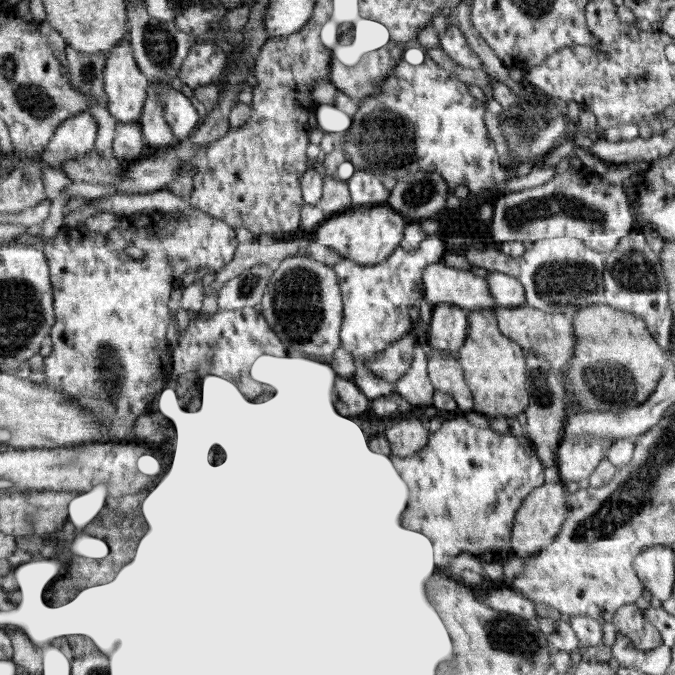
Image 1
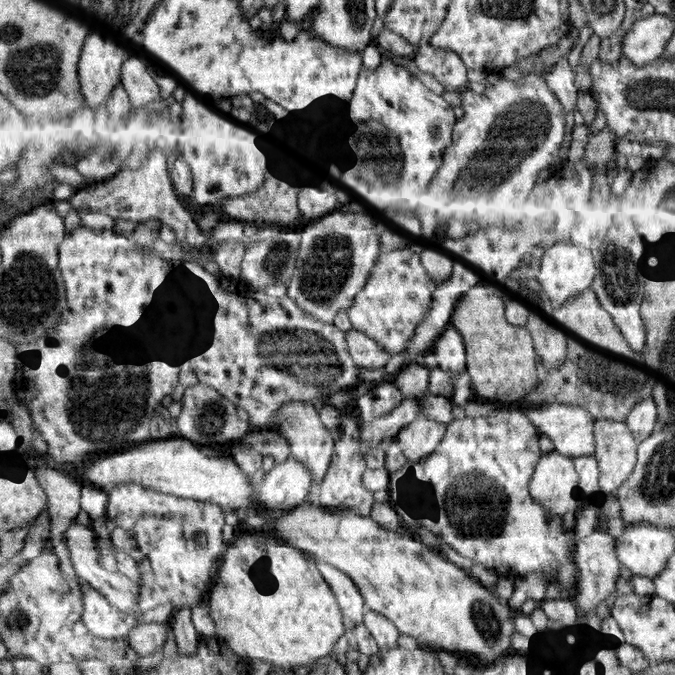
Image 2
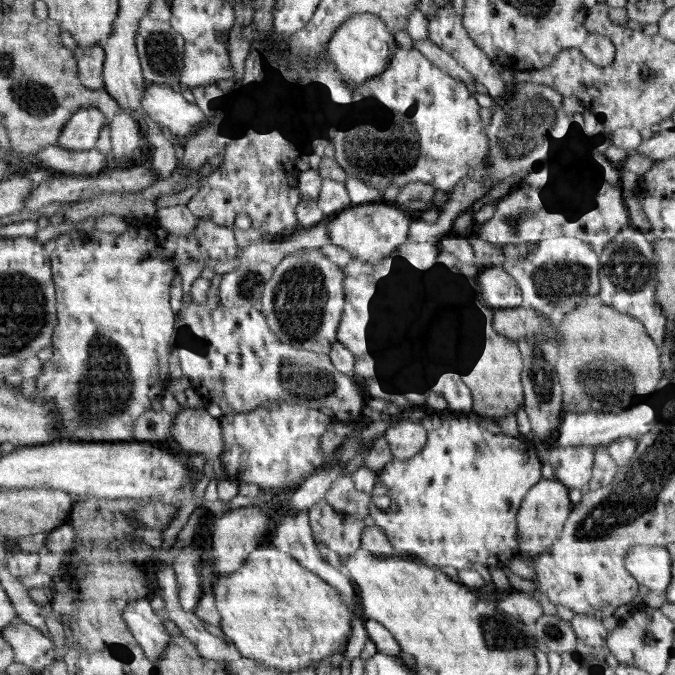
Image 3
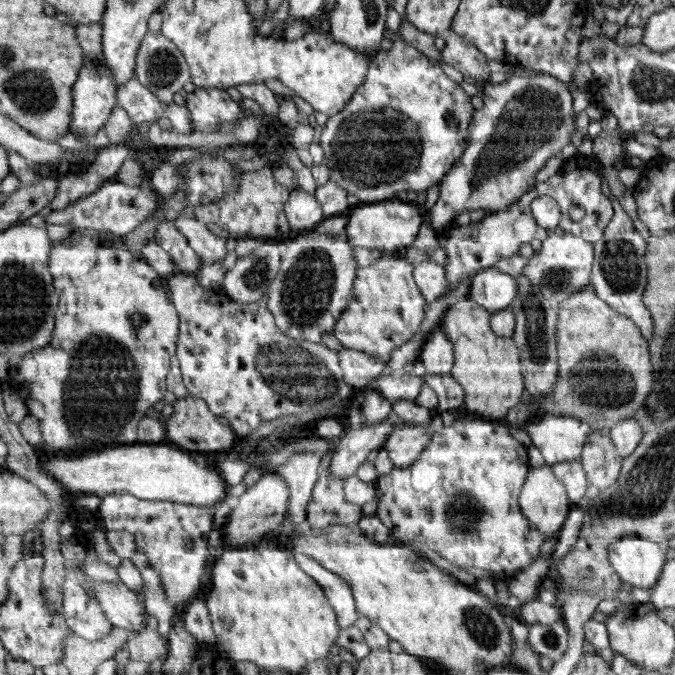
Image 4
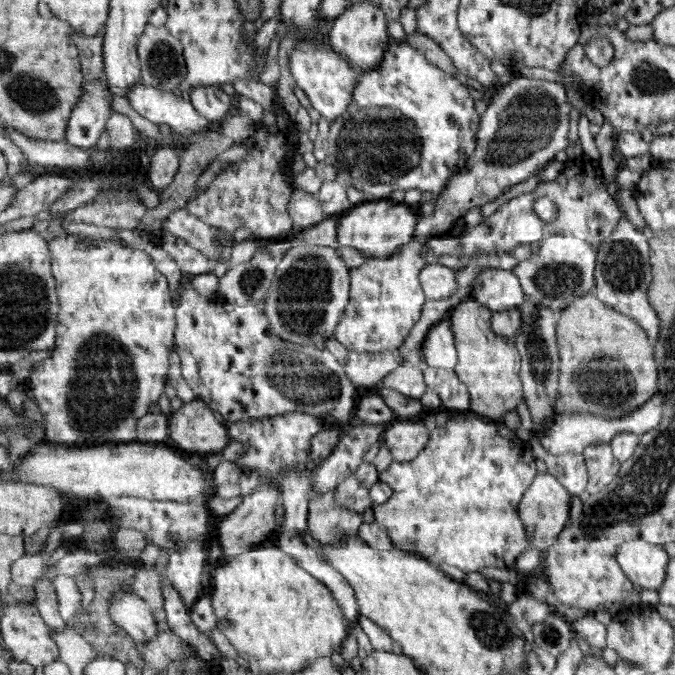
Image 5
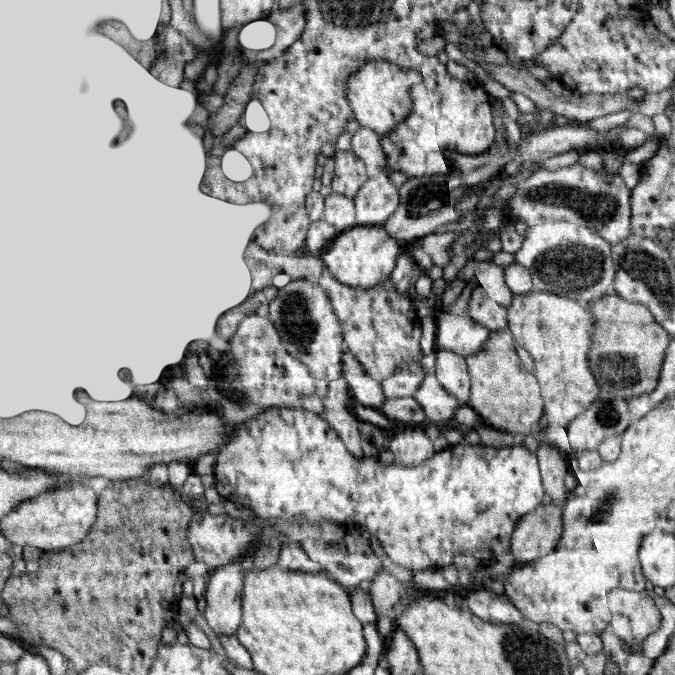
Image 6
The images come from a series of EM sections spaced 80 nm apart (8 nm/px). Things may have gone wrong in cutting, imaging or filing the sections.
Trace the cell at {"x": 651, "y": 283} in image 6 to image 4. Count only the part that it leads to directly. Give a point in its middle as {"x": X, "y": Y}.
{"x": 620, "y": 277}

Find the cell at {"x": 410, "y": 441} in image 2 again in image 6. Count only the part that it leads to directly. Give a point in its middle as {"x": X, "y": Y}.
{"x": 414, "y": 448}

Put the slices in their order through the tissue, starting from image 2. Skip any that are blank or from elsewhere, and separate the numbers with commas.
2, 4, 5, 3, 1, 6

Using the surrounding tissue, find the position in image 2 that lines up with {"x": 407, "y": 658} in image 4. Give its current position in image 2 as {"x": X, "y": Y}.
{"x": 417, "y": 654}

